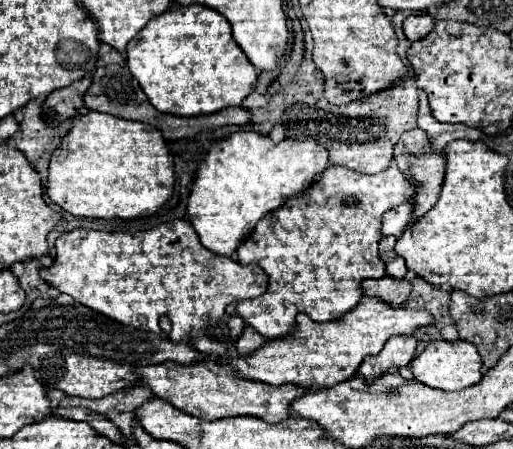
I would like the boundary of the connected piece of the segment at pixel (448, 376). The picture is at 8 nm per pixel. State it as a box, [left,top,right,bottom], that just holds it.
[411,340,483,390]

